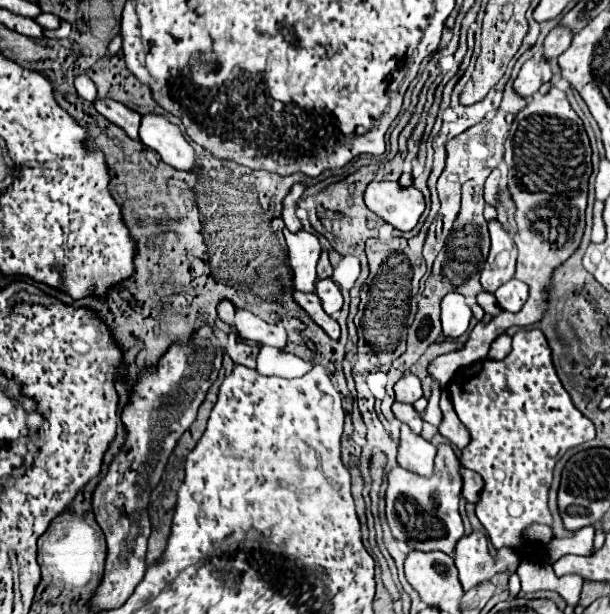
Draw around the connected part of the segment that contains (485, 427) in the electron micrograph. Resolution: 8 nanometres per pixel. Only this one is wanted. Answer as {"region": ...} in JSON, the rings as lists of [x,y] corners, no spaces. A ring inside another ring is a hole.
{"region":[[[524,330],[512,336],[512,352],[496,362],[482,360],[476,366],[466,368],[450,384],[448,392],[460,422],[470,430],[470,444],[462,448],[460,464],[478,472],[484,478],[484,490],[476,504],[476,516],[488,532],[494,548],[508,546],[512,550],[532,552],[534,546],[522,540],[522,532],[534,524],[552,524],[548,510],[548,488],[552,484],[552,470],[570,448],[594,438],[594,424],[572,404],[568,392],[562,388],[556,370],[552,366],[550,348],[540,330]]]}

